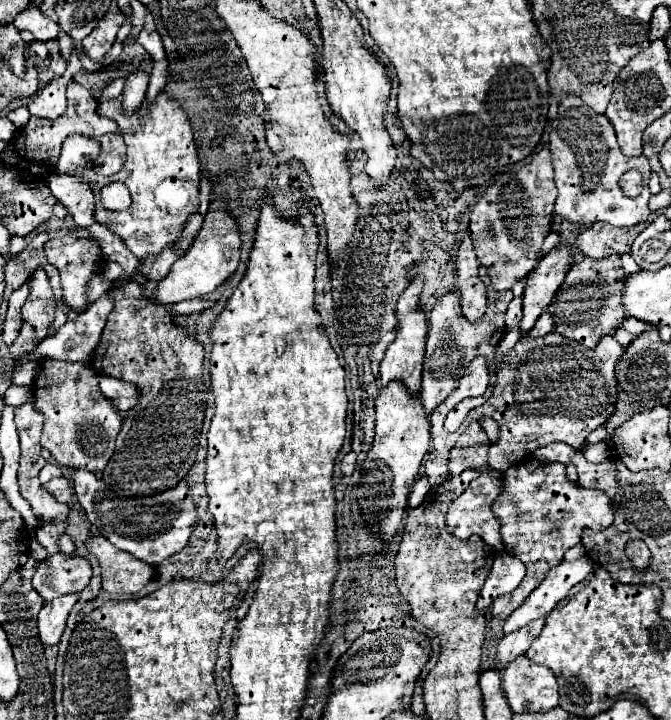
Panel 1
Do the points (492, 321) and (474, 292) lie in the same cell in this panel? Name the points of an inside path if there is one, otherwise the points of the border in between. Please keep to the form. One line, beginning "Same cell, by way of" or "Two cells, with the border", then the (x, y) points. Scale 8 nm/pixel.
Two cells, with the border (454, 290), (460, 293), (463, 315), (469, 321), (479, 320), (488, 309), (485, 284), (478, 276), (480, 266)

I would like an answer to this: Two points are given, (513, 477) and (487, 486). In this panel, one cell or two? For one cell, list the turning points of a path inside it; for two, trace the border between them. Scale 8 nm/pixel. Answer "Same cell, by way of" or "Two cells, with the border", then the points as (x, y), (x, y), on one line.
Two cells, with the border (503, 478), (502, 491), (496, 496), (491, 509), (494, 516), (500, 521), (500, 534), (503, 540), (504, 552)

